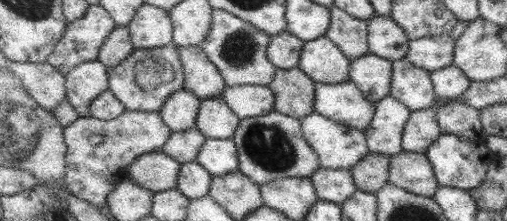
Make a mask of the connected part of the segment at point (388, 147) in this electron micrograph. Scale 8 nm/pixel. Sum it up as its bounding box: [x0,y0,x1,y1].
[364,96,412,156]

